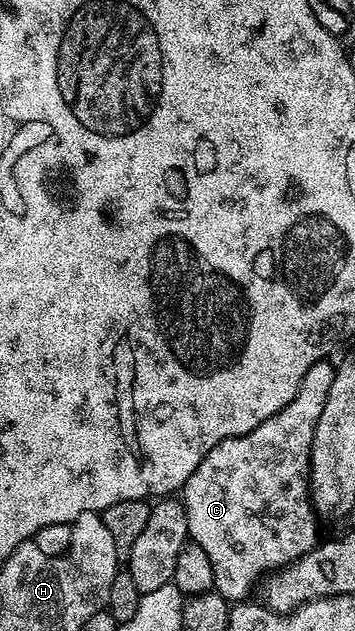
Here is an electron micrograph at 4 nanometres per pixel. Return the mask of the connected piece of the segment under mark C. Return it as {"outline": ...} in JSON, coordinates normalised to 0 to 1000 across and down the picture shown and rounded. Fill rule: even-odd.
{"outline":[[[932,572],[885,575],[873,590],[851,596],[851,609],[839,609],[839,621],[828,621],[828,634],[817,634],[806,647],[761,659],[761,666],[738,666],[727,678],[603,704],[603,710],[580,716],[558,742],[546,742],[535,761],[524,761],[513,772],[530,851],[563,864],[580,881],[592,881],[606,940],[637,949],[696,949],[707,943],[699,940],[718,929],[724,933],[746,911],[862,881],[862,875],[896,862],[896,816],[868,781],[868,718],[879,708],[879,686],[896,672],[896,659],[907,659],[907,640],[918,640],[918,621],[930,621],[938,591]]]}

